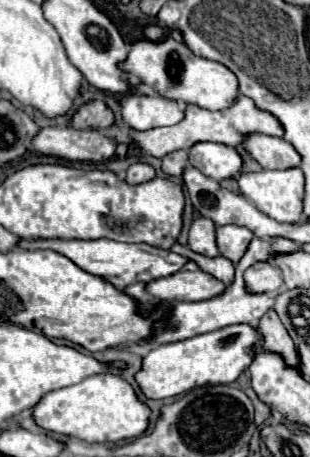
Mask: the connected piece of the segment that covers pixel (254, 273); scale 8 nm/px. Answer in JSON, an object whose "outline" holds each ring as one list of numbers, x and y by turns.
{"outline":[[255,263,255,267,245,271,245,283,255,293,277,293,283,279,273,263]]}

